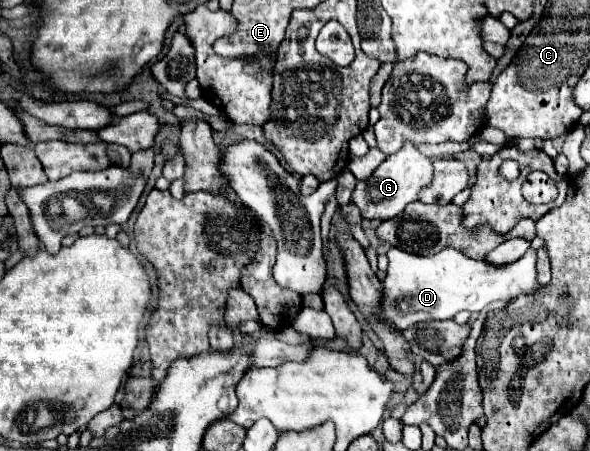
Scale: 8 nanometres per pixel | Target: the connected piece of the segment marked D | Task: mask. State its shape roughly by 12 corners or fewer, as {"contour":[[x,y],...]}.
{"contour":[[391,247],[379,317],[395,331],[533,293],[537,251],[491,267]]}

